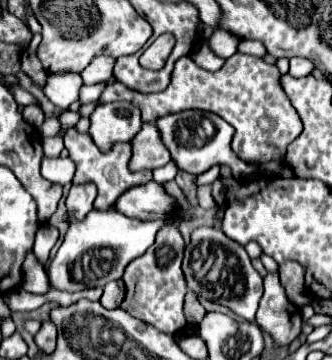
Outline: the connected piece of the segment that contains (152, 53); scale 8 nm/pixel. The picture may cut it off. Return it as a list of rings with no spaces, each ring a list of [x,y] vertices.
[[[163,34],[141,54],[141,66],[149,68],[149,70],[161,70],[169,58],[173,46],[175,46],[173,34]]]

